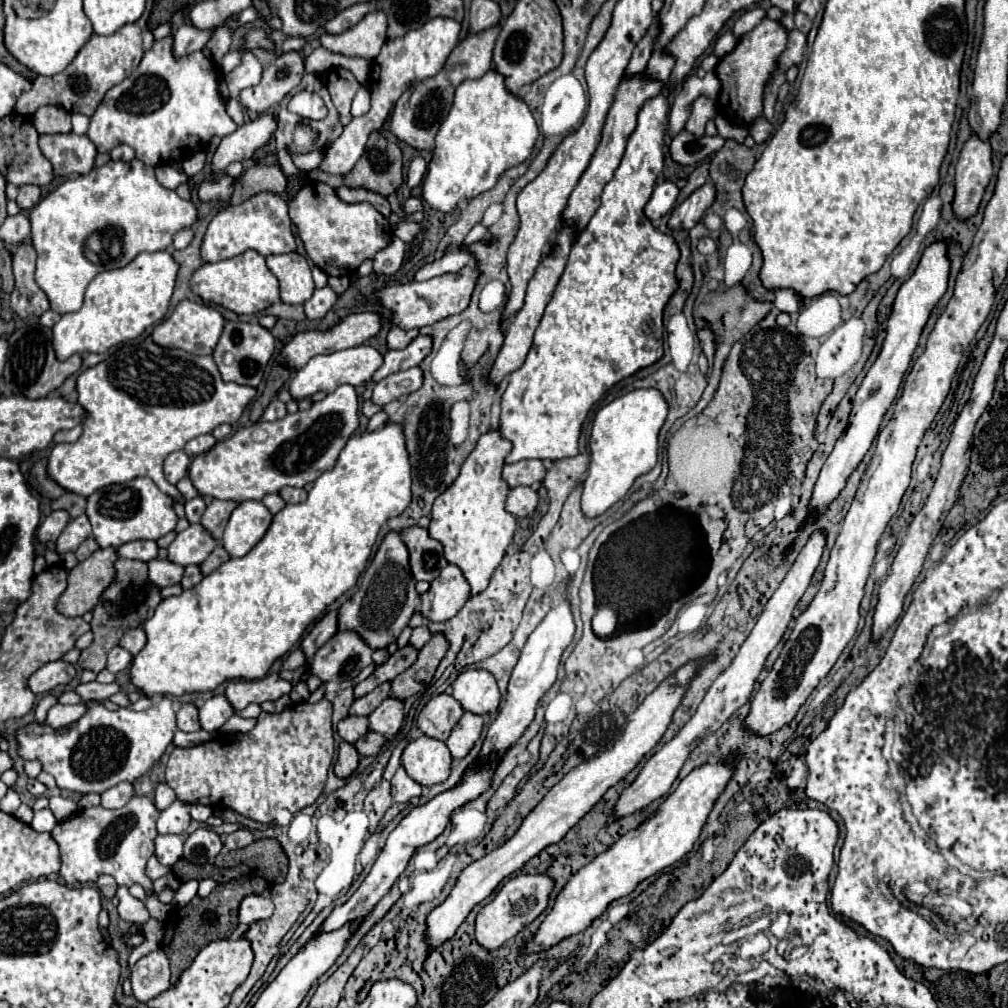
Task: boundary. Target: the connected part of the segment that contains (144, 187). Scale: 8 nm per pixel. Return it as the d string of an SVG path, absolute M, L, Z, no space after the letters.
M138 158L130 162L110 160L108 164L94 168L86 176L68 178L30 210L32 244L38 252L36 282L46 292L54 312L58 314L76 312L80 310L84 292L88 284L94 280L94 276L106 270L124 268L140 252L168 250L172 246L174 234L184 228L192 228L196 220L198 220L196 204L192 200L180 198L174 190L164 188L156 180L152 166L144 164Z

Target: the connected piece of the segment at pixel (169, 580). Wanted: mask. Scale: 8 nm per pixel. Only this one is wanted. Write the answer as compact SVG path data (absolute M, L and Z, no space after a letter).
M150 560L148 562L148 578L158 588L166 588L178 584L182 580L184 568L178 564L170 564L168 560Z

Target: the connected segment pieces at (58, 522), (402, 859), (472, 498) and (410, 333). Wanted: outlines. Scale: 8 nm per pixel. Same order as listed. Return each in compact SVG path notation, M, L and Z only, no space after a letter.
M56 510L50 516L46 516L46 520L36 530L36 542L40 542L40 544L52 544L52 542L56 542L60 532L68 524L68 520L70 518L62 510Z
M474 762L474 764L466 770L466 774L464 774L464 778L462 778L462 784L456 784L452 790L446 790L446 792L434 796L428 804L422 804L422 806L412 808L412 810L400 820L400 824L390 832L390 836L388 836L388 840L386 840L386 844L384 844L378 860L376 860L376 864L372 866L370 874L364 878L364 882L360 884L360 888L350 896L348 902L344 902L342 906L336 906L336 908L332 910L332 914L322 922L322 926L320 926L318 932L332 932L332 930L342 928L344 924L354 924L354 922L364 920L364 918L374 910L374 906L390 892L390 888L394 886L394 882L398 880L398 876L404 872L404 868L406 868L410 856L414 854L414 850L420 848L420 846L424 846L424 844L430 844L434 838L438 838L438 836L444 832L446 824L450 822L450 814L452 814L456 808L464 806L466 802L476 800L476 798L490 786L494 768L496 768L496 764L488 764L488 766L484 766L484 768L478 770L478 768L476 768L476 762Z
M498 430L484 434L476 448L462 464L458 480L434 500L428 534L444 546L444 558L448 564L456 564L466 582L470 584L470 596L476 596L488 588L490 576L504 558L506 548L516 532L516 520L504 510L508 484L502 480L504 458L510 454L512 444L504 440Z
M392 328L392 330L388 332L388 348L390 348L390 350L402 350L402 348L406 348L416 336L418 336L418 330Z

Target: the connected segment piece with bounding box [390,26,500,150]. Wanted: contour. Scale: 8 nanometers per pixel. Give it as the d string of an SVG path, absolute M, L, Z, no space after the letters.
M494 26L490 30L464 38L452 50L444 68L436 76L426 78L426 80L414 84L412 88L408 88L394 105L394 112L390 118L390 132L398 140L410 144L416 150L432 150L436 132L452 108L454 90L458 88L458 84L462 84L464 80L482 78L492 68L492 48L494 48L494 40L498 38L498 32L500 32L500 26Z

